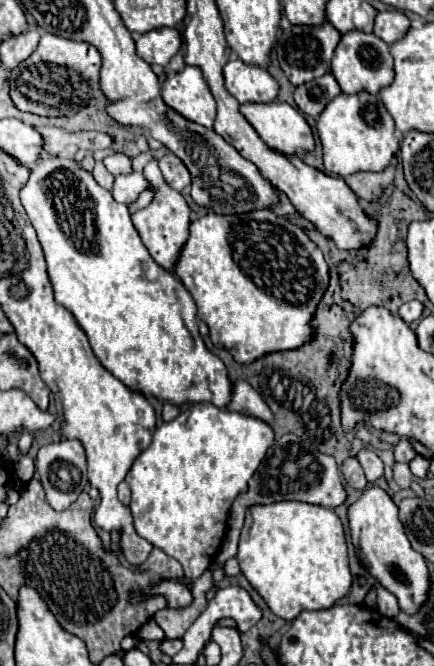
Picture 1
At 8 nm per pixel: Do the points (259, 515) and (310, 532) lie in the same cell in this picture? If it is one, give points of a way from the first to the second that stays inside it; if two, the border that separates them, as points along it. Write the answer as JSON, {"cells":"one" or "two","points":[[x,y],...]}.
{"cells":"one","points":[[284,524]]}

